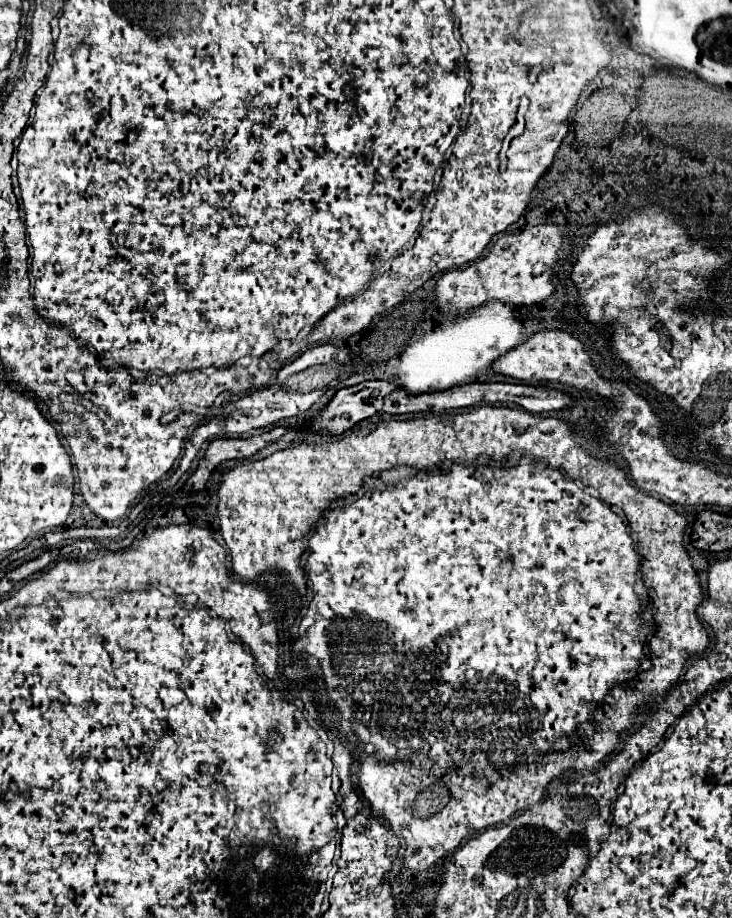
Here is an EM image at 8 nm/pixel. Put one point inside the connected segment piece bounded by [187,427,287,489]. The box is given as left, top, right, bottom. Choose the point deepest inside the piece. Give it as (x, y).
(225, 448)

